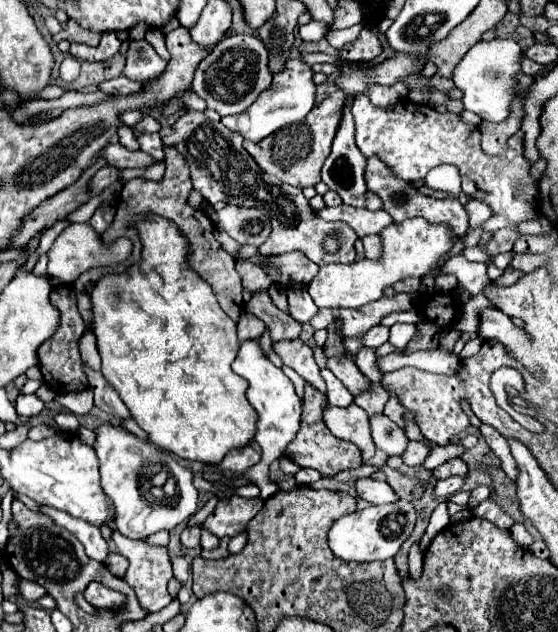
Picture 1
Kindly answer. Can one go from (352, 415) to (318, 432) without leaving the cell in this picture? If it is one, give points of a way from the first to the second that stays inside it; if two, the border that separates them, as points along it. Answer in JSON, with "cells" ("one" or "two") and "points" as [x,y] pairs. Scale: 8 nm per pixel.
{"cells":"two","points":[[328,405],[324,411],[325,424],[337,438],[348,439],[348,441],[356,444],[361,451],[363,462]]}

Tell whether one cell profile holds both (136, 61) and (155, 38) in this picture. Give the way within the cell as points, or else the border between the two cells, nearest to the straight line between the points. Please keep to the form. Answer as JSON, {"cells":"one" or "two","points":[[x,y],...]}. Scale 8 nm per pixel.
{"cells":"two","points":[[145,39],[155,48],[160,58],[168,62]]}

